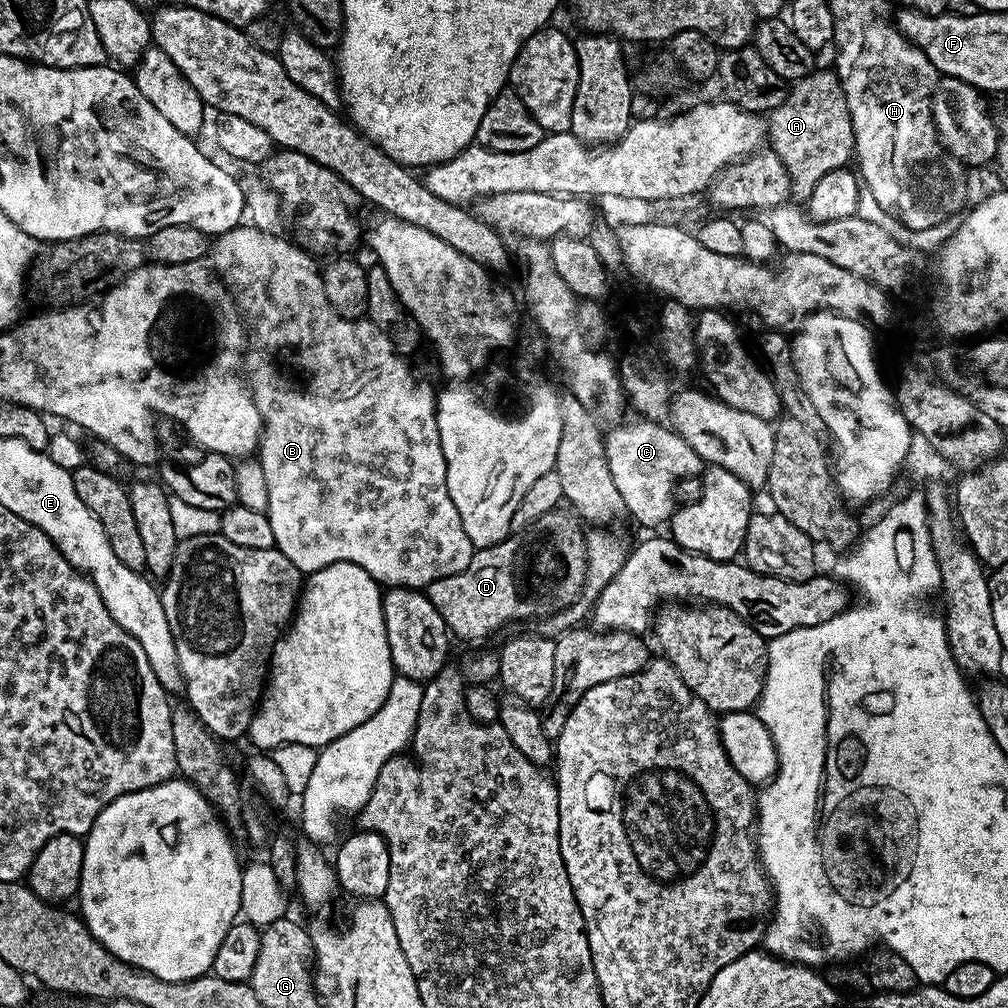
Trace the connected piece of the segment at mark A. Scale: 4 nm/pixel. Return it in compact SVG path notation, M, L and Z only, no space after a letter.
M818 68L806 78L795 81L790 87L787 98L769 113L766 123L768 125L767 141L771 151L782 158L782 164L790 174L790 186L792 187L792 200L807 202L810 194L814 194L814 186L818 186L830 170L838 170L845 167L853 159L856 150L856 135L850 118L849 106L846 103L845 91L842 90L840 78L831 69Z

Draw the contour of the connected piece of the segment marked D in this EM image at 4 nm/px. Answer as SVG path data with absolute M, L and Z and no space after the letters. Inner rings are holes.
M571 511L547 512L521 532L512 532L502 542L489 548L475 549L466 570L430 582L426 595L434 610L442 614L442 622L446 622L449 633L455 639L457 636L460 640L480 640L512 619L550 616L561 608L567 608L573 600L581 599L588 578L588 541L585 529L580 527L581 523Z

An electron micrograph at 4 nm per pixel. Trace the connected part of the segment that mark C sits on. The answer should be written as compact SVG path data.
M635 418L629 424L607 429L604 436L606 462L610 466L610 478L618 486L618 494L624 503L624 511L640 524L652 528L655 524L667 525L678 503L673 488L679 480L700 476L706 465L694 446L686 442L671 427L645 418Z

